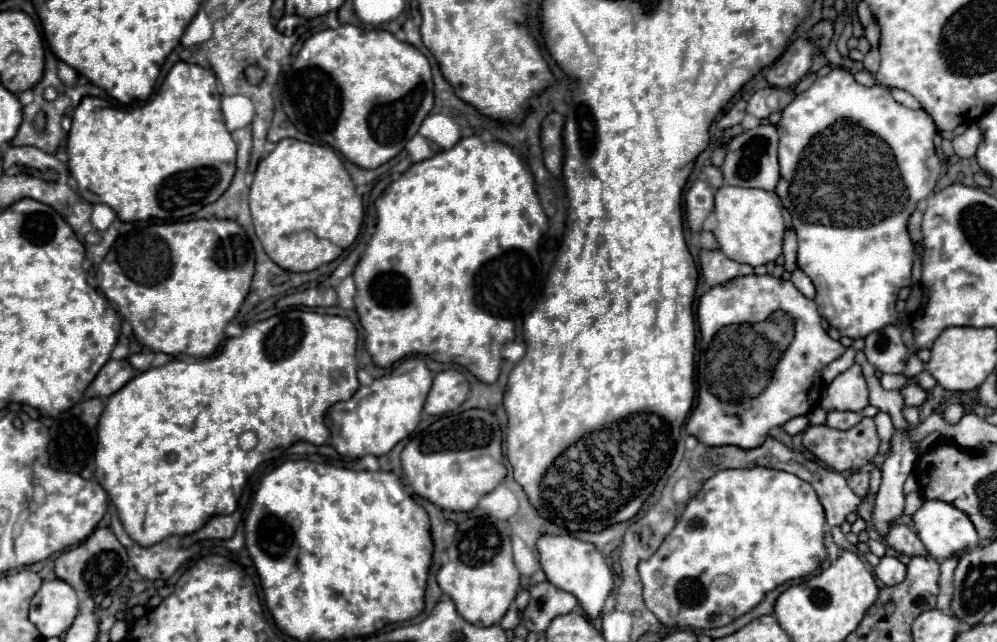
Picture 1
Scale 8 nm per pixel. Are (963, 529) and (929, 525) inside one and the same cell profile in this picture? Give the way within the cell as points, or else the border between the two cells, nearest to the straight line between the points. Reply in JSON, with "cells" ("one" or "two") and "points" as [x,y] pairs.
{"cells":"one","points":[[945,530]]}

